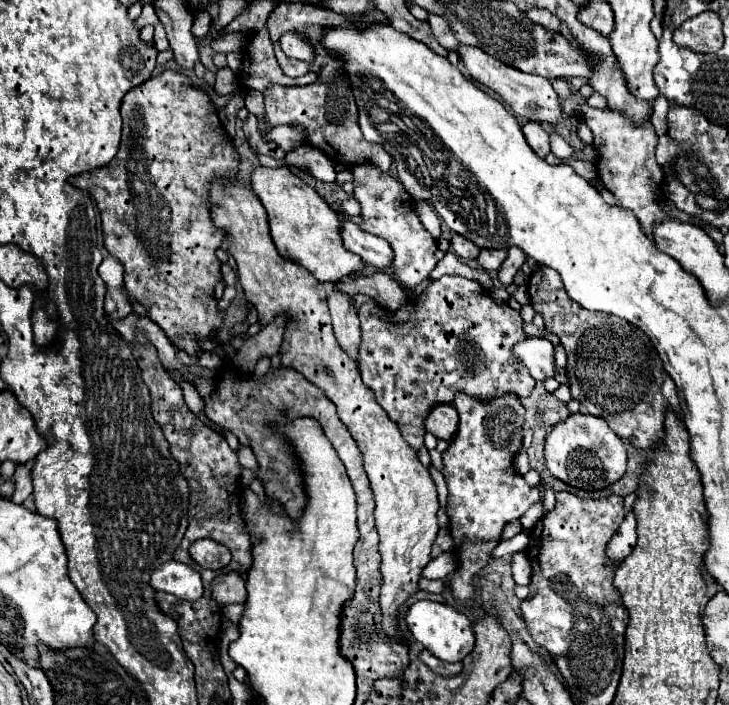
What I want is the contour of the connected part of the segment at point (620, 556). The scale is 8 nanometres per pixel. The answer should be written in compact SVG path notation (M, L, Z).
M631 509L627 513L627 517L623 519L623 523L619 525L617 533L611 537L611 541L607 543L607 555L611 561L623 561L635 547L637 543L637 529L635 529L635 523L637 523L637 517L635 517L635 511Z

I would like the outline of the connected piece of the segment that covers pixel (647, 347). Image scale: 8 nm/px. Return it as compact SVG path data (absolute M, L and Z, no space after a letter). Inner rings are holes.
M539 265L529 283L527 291L535 313L545 319L545 329L555 333L567 351L569 389L571 397L581 403L581 411L605 419L635 449L653 449L665 437L665 413L675 411L681 417L681 407L677 387L665 373L651 339L625 319L579 307L567 297L559 273L551 267Z

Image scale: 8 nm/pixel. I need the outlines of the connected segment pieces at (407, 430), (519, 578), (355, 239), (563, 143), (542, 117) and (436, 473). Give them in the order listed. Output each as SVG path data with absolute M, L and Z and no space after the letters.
M445 275L437 281L431 281L425 293L421 293L417 299L409 299L403 311L387 311L381 309L375 301L369 301L361 305L359 319L359 371L363 383L375 391L379 405L399 425L405 441L413 449L419 449L423 445L423 419L427 417L427 411L435 403L451 403L457 391L465 391L467 395L479 399L489 399L501 393L515 393L523 399L535 387L535 379L529 375L529 371L517 359L511 359L513 343L525 339L525 333L521 329L523 319L519 311L511 309L509 305L497 305L491 299L489 291L485 291L477 281L459 275Z
M523 551L513 553L511 567L513 567L513 579L515 579L515 583L519 583L519 585L529 585L531 565L527 563L527 555L525 555Z
M339 215L339 219L341 219L341 239L345 249L359 255L365 263L375 265L379 271L387 269L393 259L393 251L389 243L375 235L363 233L359 225L355 225L347 215Z
M541 123L541 125L543 125L543 129L549 133L549 137L551 137L551 153L553 153L555 157L565 159L565 161L569 161L569 159L583 159L583 155L581 155L581 153L575 153L575 151L571 149L569 141L567 141L563 135L559 135L559 131L557 131L553 125L549 125L549 123Z
M459 45L459 57L463 61L463 65L467 67L467 71L471 73L471 77L475 81L479 81L481 85L493 89L495 93L499 93L505 103L513 109L513 113L517 117L525 117L529 121L551 121L551 123L573 123L573 115L565 113L559 105L559 97L551 87L549 79L543 79L539 75L531 75L531 73L523 73L491 55L487 55L483 49L479 47L467 47L467 45Z
M429 465L429 473L431 473L431 477L433 477L435 485L437 485L437 491L439 491L439 503L445 507L445 501L447 501L447 487L445 487L445 479L443 479L441 471L439 471L439 469L435 469L433 465Z

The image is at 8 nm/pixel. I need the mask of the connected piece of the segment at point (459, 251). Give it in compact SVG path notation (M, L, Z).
M453 233L451 237L451 249L455 251L457 257L463 257L463 259L475 259L475 255L479 255L479 247L475 247L475 243L471 243L469 239L457 233Z

